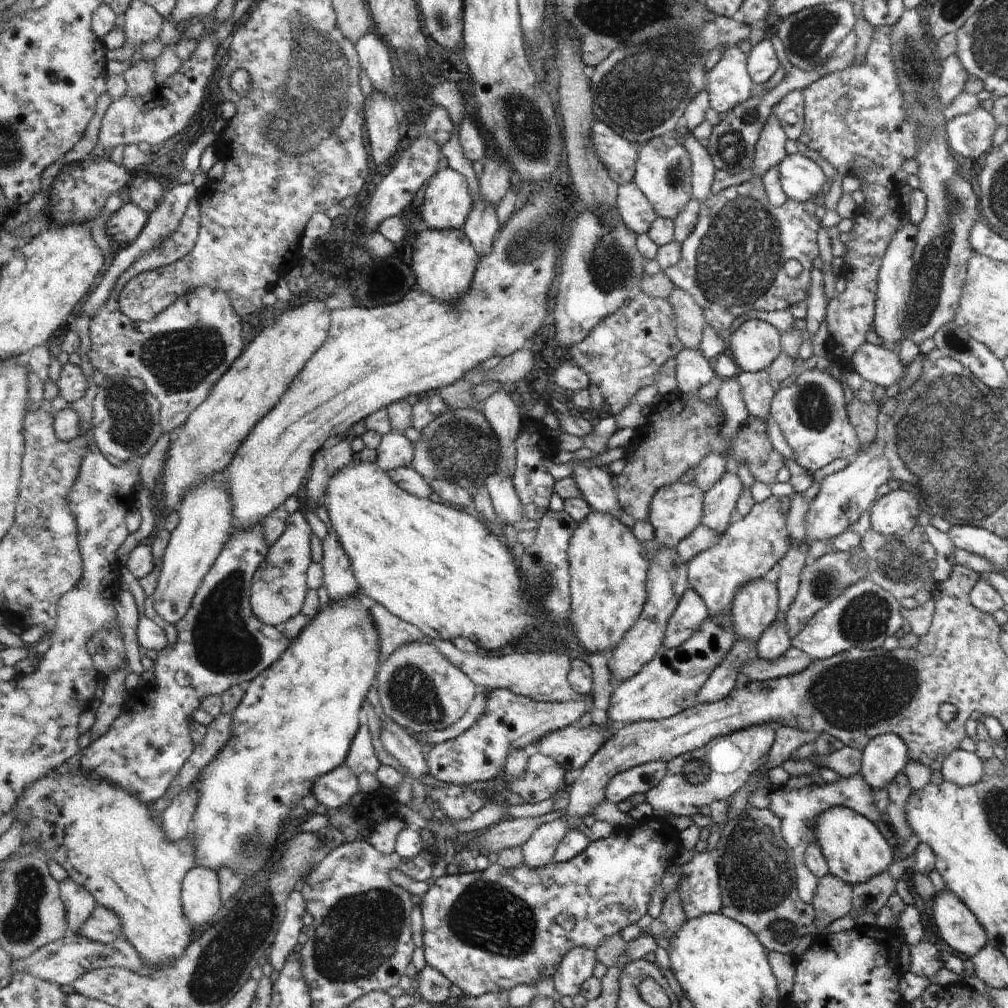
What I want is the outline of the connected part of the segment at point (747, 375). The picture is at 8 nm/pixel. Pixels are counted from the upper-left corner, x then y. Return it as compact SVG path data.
M767 370L741 371L733 379L739 384L741 402L747 408L748 414L757 418L767 417L770 400L774 393L769 384Z

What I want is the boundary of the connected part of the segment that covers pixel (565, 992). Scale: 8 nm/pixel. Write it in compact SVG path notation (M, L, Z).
M573 948L560 964L554 974L553 981L560 996L581 995L582 986L595 972L595 966L600 962L596 951L589 948Z

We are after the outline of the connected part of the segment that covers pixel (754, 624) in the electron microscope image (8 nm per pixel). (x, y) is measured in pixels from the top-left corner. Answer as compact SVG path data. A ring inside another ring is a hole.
M755 578L741 586L729 610L736 640L756 643L765 628L776 620L777 601L776 586L763 578Z

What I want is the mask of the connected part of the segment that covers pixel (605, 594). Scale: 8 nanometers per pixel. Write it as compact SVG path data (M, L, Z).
M594 510L573 532L568 553L572 574L571 620L576 637L584 649L603 652L609 659L636 625L648 600L651 562L647 550L632 528L619 518Z

